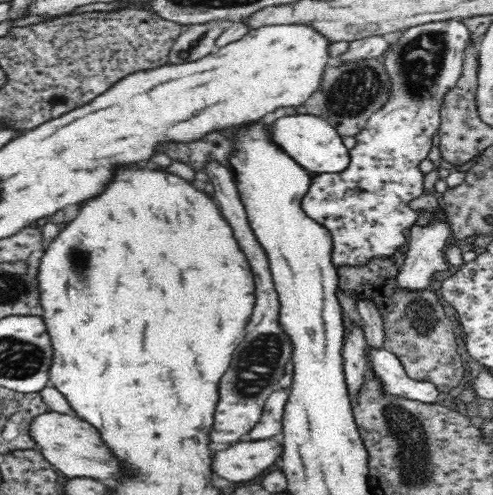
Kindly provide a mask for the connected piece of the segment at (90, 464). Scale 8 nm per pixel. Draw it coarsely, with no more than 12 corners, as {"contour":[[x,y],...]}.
{"contour":[[46,412],[30,438],[62,478],[118,478],[116,454],[76,414]]}

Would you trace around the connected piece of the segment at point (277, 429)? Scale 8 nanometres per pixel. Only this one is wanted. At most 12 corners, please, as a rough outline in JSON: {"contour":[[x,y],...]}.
{"contour":[[288,388],[266,400],[262,420],[250,430],[252,442],[282,432]]}

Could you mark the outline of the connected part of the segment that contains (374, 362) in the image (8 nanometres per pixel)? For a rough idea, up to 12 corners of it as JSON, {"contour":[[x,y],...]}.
{"contour":[[368,348],[368,368],[386,394],[436,404],[432,382],[408,378],[392,352]]}

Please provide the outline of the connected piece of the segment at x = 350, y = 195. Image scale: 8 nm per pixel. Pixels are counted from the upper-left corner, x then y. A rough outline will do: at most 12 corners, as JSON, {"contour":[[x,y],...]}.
{"contour":[[462,20],[396,34],[388,102],[304,212],[332,262],[394,256],[464,68]]}

